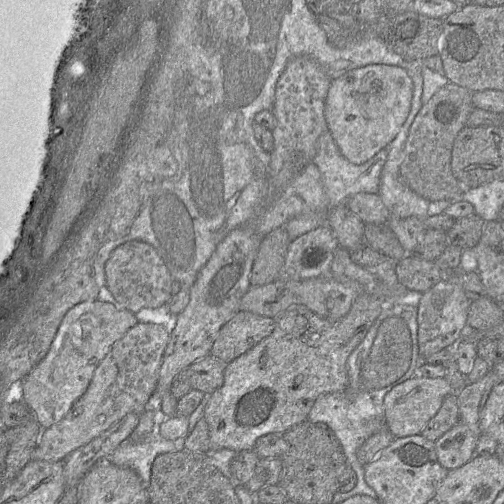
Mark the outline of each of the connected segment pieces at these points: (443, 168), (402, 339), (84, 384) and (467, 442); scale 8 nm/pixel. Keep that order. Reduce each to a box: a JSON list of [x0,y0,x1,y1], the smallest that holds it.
[[400,82,474,203],[307,303,423,503],[21,300,137,429],[434,422,480,471]]

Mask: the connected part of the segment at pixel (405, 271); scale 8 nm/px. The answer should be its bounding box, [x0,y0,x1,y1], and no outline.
[395,255,444,292]

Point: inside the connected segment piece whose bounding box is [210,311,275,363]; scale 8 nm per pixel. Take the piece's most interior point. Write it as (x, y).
(244, 330)

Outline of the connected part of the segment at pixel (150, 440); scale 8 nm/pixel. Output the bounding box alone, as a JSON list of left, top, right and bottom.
[101,430,185,486]

